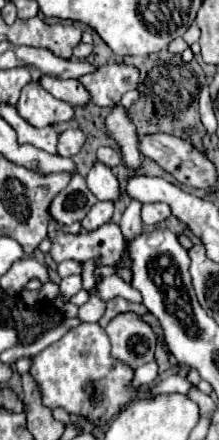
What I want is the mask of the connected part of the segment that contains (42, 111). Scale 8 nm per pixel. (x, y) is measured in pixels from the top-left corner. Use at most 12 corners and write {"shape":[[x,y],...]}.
{"shape":[[34,81],[16,109],[34,127],[74,117],[72,105]]}

